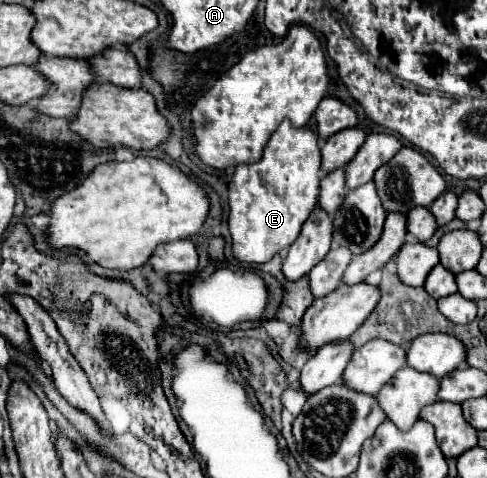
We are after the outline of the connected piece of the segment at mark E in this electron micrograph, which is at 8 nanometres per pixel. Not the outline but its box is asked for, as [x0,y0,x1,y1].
[228,122,320,264]

